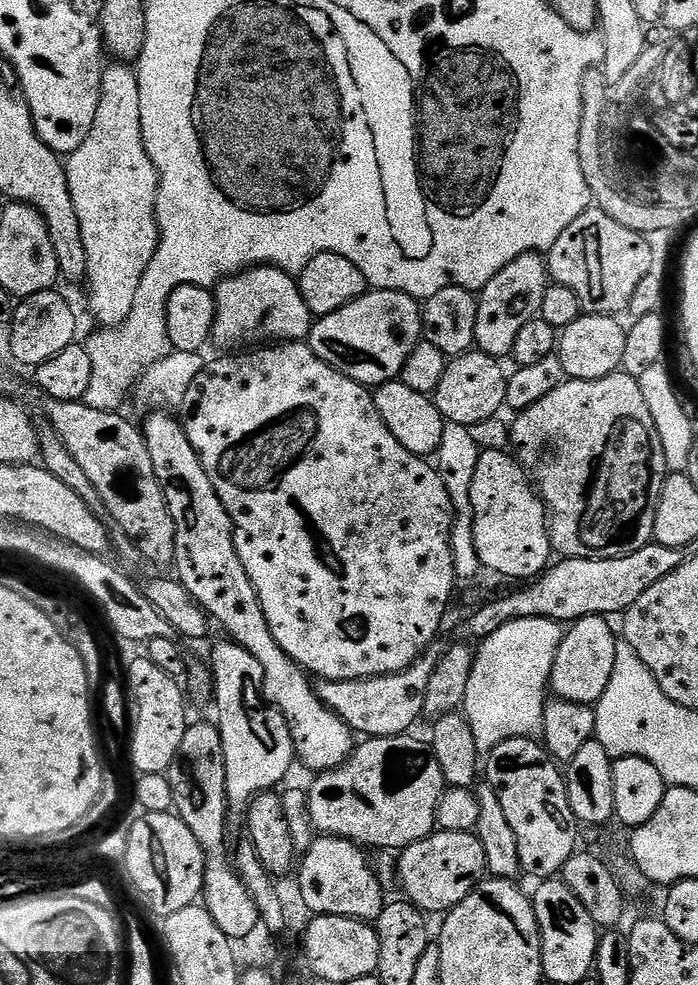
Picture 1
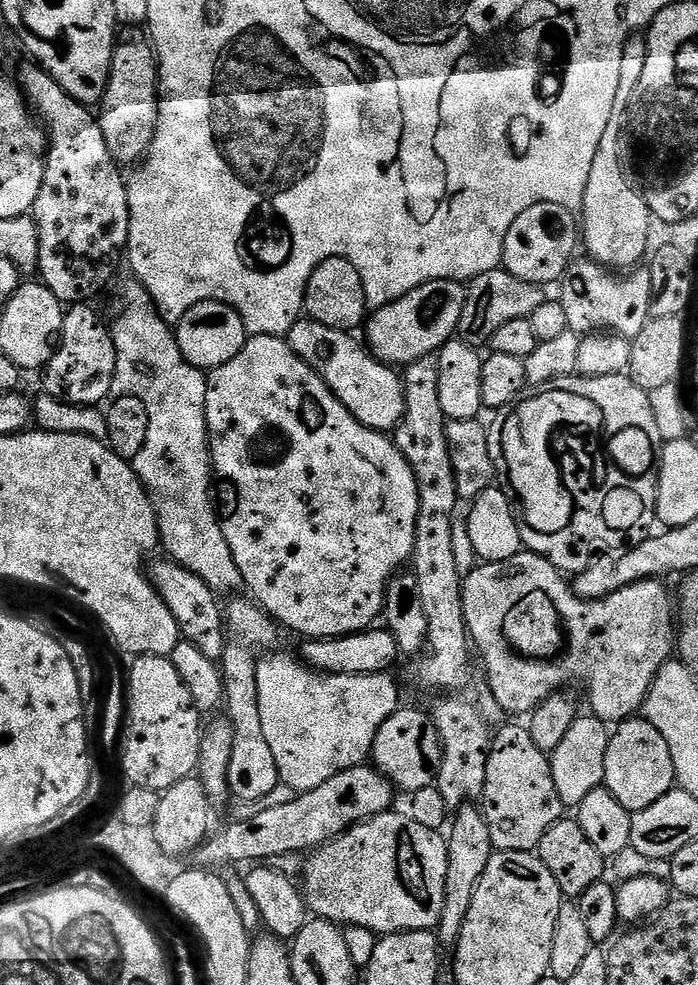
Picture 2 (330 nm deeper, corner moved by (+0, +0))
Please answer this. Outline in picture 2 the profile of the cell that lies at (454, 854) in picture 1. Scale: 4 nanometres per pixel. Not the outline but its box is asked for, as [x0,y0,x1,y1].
[302,810,448,936]

